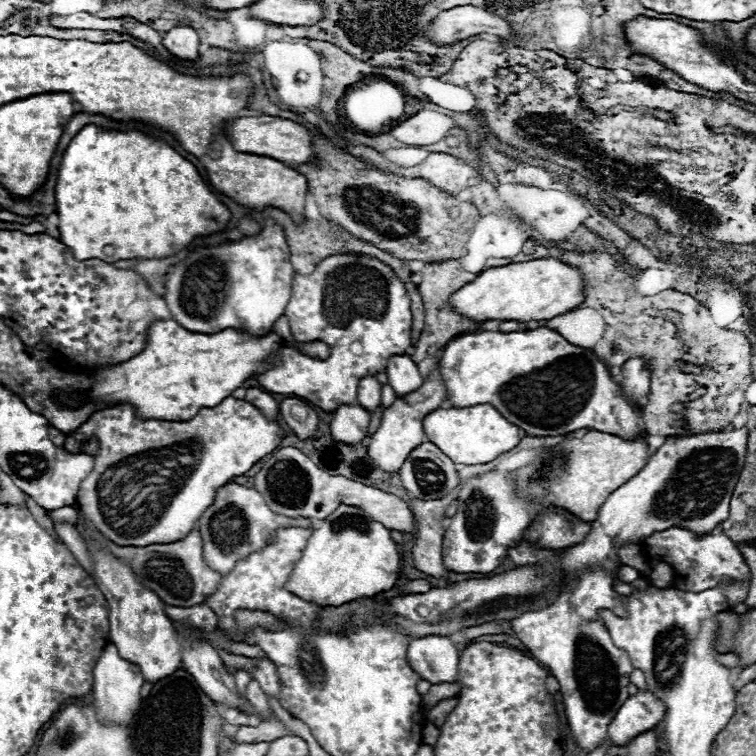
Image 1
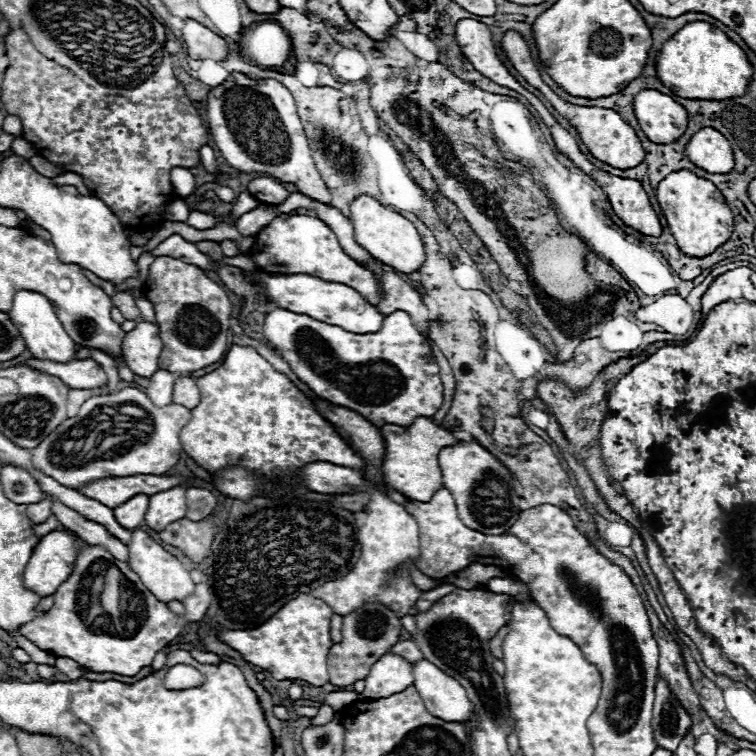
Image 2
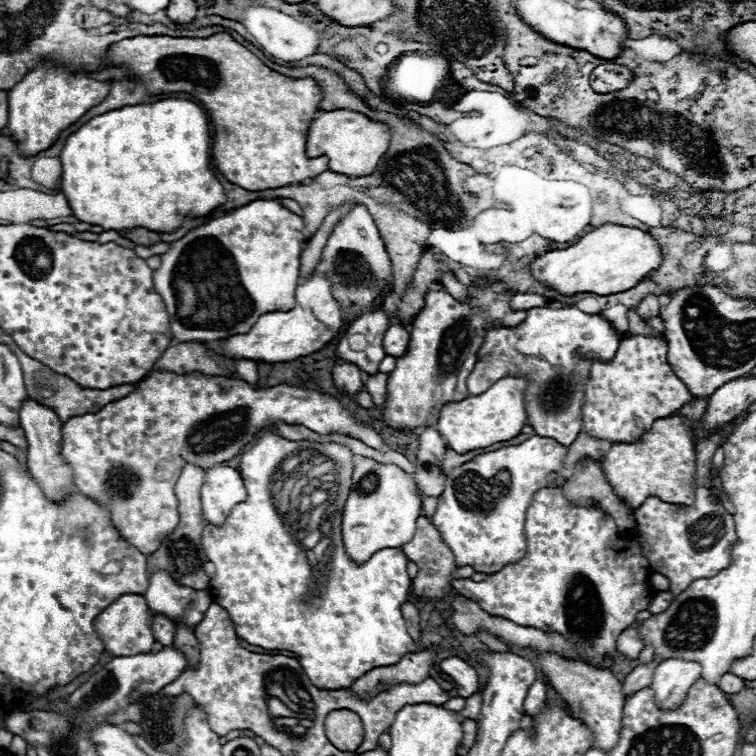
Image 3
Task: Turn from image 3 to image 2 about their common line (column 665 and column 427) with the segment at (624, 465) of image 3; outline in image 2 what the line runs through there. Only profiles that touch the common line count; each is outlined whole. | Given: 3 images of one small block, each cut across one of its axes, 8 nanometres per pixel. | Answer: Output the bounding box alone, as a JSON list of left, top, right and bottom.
[380,418,458,502]

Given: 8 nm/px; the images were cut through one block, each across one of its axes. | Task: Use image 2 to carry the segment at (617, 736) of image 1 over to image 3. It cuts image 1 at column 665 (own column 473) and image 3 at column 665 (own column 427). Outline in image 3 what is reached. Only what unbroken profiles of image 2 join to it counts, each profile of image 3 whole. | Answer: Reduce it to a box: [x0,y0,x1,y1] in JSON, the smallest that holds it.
[652,658,702,708]

